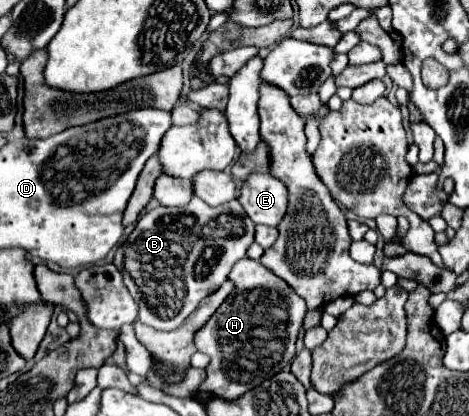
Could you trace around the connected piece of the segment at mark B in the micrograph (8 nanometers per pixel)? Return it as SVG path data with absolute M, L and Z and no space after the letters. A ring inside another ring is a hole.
M194 196L194 200L190 200L186 208L158 206L146 212L138 220L136 228L130 232L126 242L118 246L114 266L120 270L128 292L138 304L138 320L156 330L174 330L196 310L202 298L218 290L220 284L228 280L232 264L246 256L246 250L252 242L254 222L246 216L238 200L212 208L204 200Z

